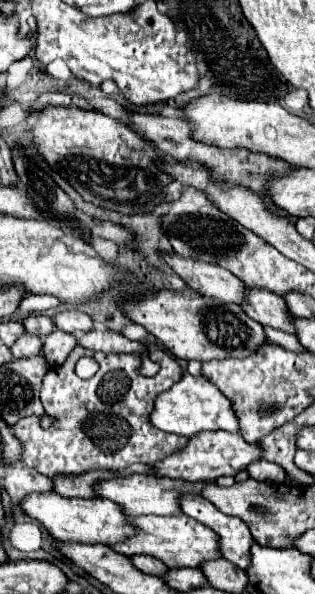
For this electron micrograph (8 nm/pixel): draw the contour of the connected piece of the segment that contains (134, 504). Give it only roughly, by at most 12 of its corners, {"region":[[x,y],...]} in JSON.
{"region":[[130,474],[94,484],[128,516],[180,514],[178,492],[204,484]]}

